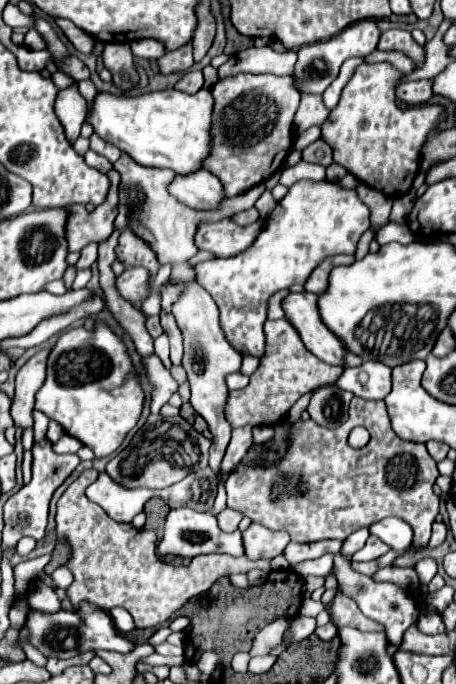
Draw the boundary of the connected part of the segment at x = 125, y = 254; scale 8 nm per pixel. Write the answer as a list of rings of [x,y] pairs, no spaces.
[[[124,228],[120,234],[120,242],[116,246],[116,256],[118,260],[126,266],[144,266],[150,270],[152,276],[156,276],[160,264],[154,256],[154,250],[150,244],[146,244],[146,240],[142,240],[136,232],[132,232],[130,228]]]

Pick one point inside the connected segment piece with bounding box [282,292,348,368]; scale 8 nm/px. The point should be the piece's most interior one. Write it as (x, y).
(302, 310)

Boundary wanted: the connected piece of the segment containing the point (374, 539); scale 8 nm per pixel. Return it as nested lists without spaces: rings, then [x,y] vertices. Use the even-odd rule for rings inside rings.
[[[370,536],[368,542],[366,542],[366,546],[360,548],[360,550],[352,556],[352,560],[358,560],[358,562],[376,560],[376,558],[380,558],[382,554],[386,554],[388,550],[390,550],[390,546],[388,546],[386,542],[382,542],[378,536]]]

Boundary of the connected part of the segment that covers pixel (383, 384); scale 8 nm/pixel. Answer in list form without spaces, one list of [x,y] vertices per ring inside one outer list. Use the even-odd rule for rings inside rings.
[[[368,360],[358,368],[346,368],[338,378],[338,386],[364,400],[384,400],[392,390],[392,368]]]

